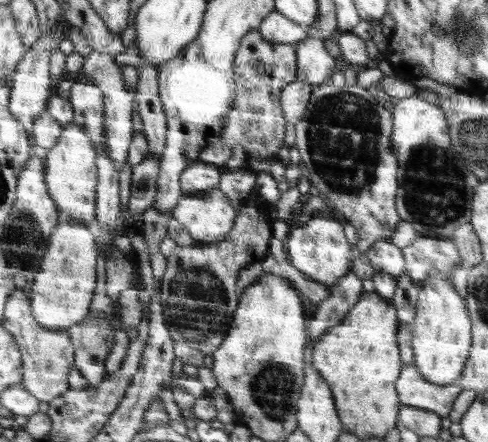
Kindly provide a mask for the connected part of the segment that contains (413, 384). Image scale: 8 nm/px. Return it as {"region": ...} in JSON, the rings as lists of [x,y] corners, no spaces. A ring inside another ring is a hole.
{"region":[[[414,363],[402,368],[402,374],[399,376],[398,381],[396,381],[395,388],[398,389],[402,405],[428,410],[437,413],[441,417],[447,417],[451,413],[452,409],[454,409],[455,399],[463,391],[457,383],[444,385],[443,387],[429,383],[427,379],[424,379],[424,376],[421,375]]]}

